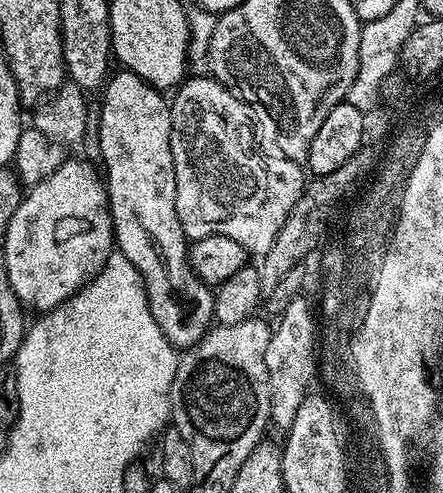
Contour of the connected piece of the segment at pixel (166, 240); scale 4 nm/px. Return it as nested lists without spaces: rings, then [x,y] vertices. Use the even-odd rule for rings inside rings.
[[[120,70],[115,76],[116,73],[103,89],[104,105],[100,108],[100,156],[104,159],[103,171],[106,173],[108,211],[112,213],[114,244],[140,271],[148,295],[150,314],[154,314],[154,322],[158,322],[162,334],[166,334],[173,348],[187,350],[200,342],[213,323],[214,292],[209,285],[200,281],[193,272],[192,265],[188,263],[190,241],[184,235],[182,222],[178,222],[174,162],[170,150],[172,109],[169,101],[160,97],[163,95],[157,89],[150,87],[134,73]]]

